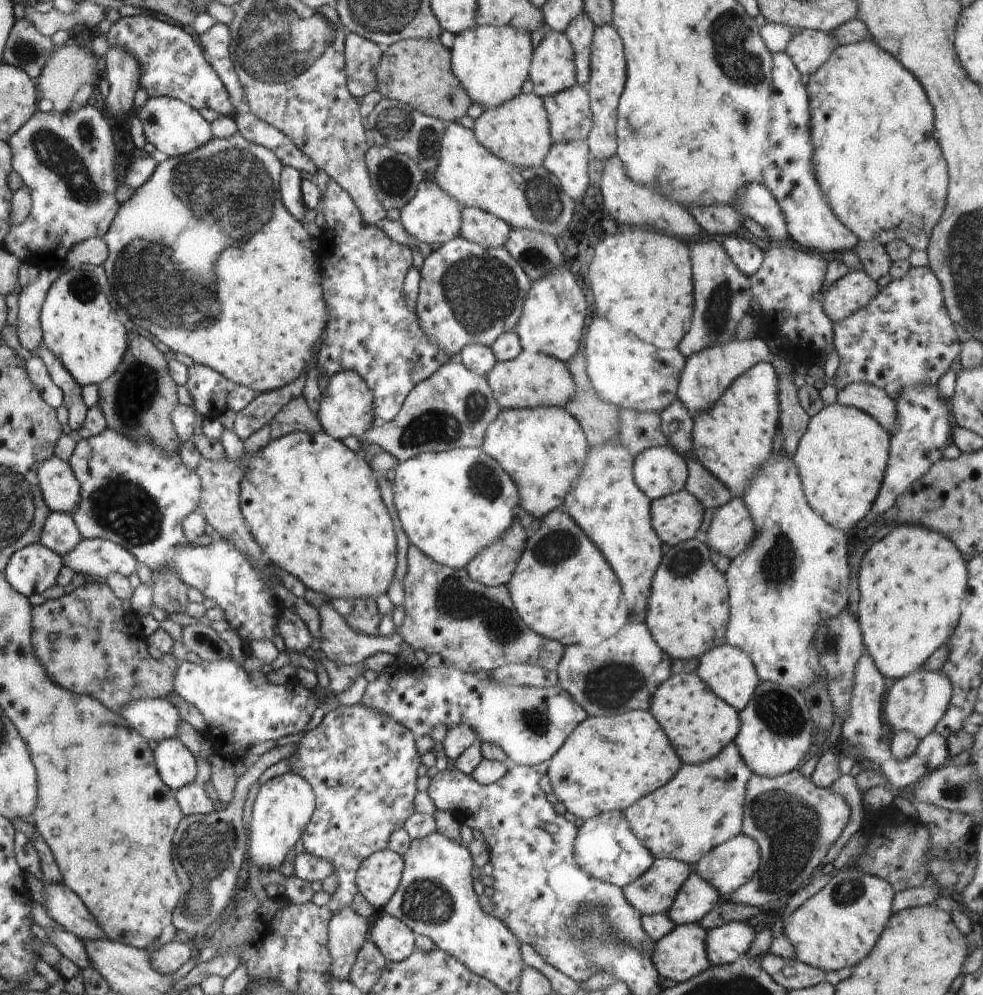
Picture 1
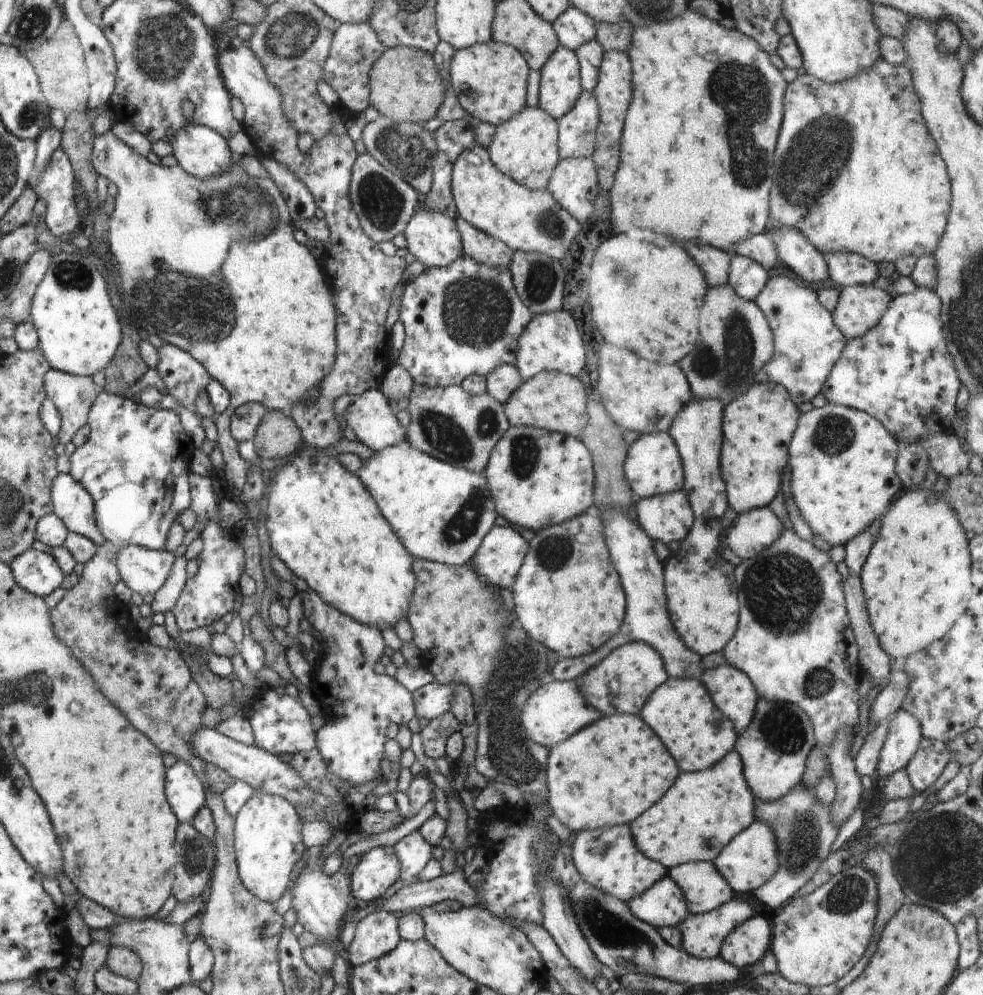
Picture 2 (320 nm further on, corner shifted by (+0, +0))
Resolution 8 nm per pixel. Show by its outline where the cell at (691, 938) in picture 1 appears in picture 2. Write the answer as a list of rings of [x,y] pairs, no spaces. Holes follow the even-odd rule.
[[[744,900],[725,902],[722,906],[715,908],[707,913],[692,914],[688,913],[687,917],[676,927],[682,935],[681,948],[689,955],[699,959],[713,959],[719,956],[724,939],[743,922],[756,915],[753,905]]]

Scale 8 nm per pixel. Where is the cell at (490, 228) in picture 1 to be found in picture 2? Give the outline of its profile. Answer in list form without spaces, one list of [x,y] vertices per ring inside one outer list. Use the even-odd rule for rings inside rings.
[[[460,216],[455,221],[464,256],[489,267],[508,268],[511,265],[513,250],[506,243],[478,230]]]

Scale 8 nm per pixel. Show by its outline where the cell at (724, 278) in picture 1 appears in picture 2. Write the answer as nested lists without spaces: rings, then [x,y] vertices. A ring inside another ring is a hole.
[[[729,285],[710,287],[699,318],[696,350],[680,360],[680,368],[698,401],[718,399],[723,408],[744,394],[754,383],[761,368],[774,354],[772,329],[755,301],[740,298]]]

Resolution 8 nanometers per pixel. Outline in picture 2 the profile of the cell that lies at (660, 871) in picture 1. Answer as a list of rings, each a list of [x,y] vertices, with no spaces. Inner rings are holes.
[[[668,875],[655,882],[640,897],[633,898],[628,906],[637,919],[653,927],[676,927],[690,913],[682,889]]]

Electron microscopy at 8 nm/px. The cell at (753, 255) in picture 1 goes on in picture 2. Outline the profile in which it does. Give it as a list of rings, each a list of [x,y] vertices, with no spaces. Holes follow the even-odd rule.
[[[735,252],[731,254],[728,284],[740,298],[754,301],[768,279],[768,271],[761,264]]]

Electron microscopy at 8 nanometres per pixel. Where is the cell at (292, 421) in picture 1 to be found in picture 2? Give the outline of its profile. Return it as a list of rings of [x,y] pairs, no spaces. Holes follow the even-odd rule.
[[[270,409],[259,422],[252,442],[259,459],[263,460],[287,457],[296,452],[303,441],[292,417]]]

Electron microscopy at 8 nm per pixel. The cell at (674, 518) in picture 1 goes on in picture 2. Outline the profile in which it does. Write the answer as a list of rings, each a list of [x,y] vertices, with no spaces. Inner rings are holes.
[[[676,491],[670,494],[661,494],[648,498],[636,499],[637,522],[642,530],[654,541],[660,540],[664,544],[684,540],[694,524],[694,513],[691,509],[687,494]]]

